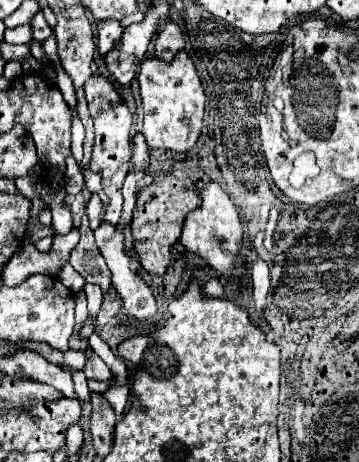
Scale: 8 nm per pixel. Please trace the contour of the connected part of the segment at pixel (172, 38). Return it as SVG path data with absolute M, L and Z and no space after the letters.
M168 22L162 32L158 34L156 38L156 44L154 44L154 54L156 58L164 60L164 62L170 62L180 50L184 50L184 36L182 36L182 30L178 24L174 22Z

